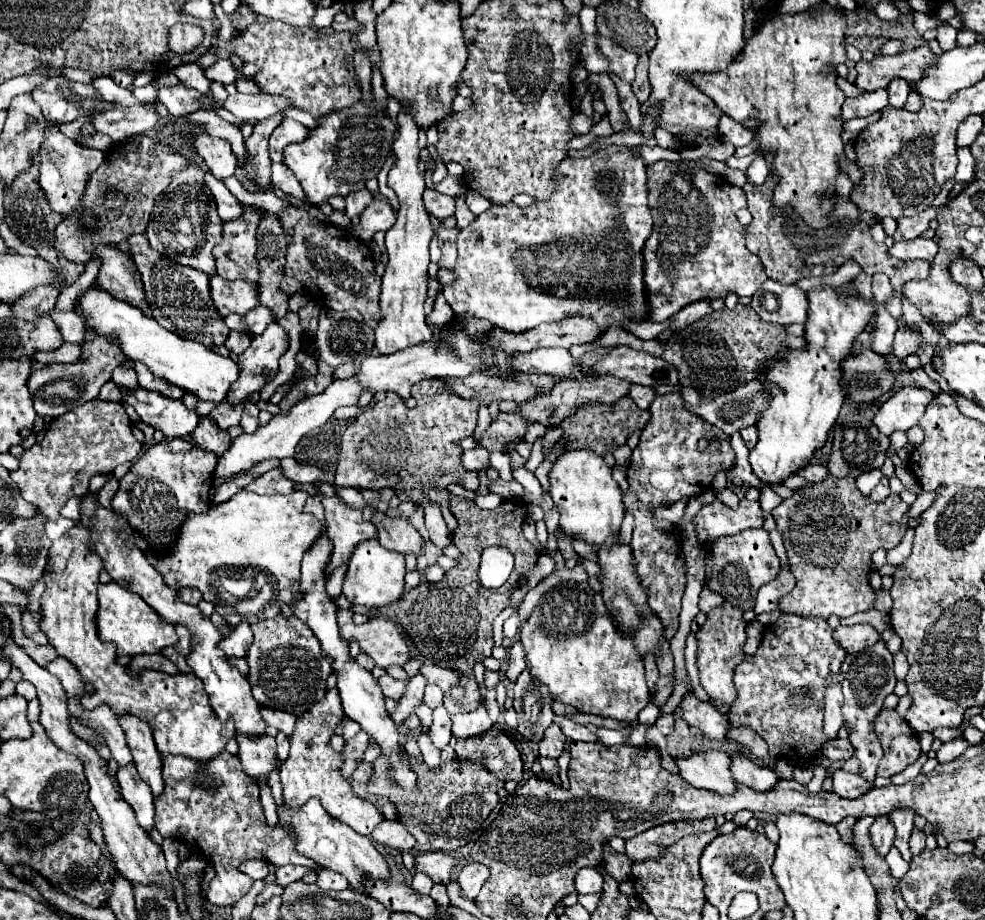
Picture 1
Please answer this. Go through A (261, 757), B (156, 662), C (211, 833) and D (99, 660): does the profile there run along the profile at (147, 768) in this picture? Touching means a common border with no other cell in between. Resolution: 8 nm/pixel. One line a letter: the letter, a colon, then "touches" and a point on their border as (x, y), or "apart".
A: apart
B: apart
C: touches (162, 779)
D: touches (150, 729)

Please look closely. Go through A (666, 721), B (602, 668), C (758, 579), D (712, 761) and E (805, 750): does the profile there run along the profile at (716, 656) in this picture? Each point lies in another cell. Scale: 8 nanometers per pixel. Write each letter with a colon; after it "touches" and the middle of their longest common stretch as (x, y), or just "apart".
A: apart
B: apart
C: touches (734, 606)
D: apart
E: touches (734, 682)

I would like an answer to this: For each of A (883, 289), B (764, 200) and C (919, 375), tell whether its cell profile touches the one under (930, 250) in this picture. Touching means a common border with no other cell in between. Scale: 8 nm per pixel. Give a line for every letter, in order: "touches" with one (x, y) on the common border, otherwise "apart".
A: apart
B: touches (906, 260)
C: apart

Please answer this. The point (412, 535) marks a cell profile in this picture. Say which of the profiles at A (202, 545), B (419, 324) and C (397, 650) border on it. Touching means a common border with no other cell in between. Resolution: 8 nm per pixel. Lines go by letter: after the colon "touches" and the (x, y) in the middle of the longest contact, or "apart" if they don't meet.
A: touches (376, 529)
B: apart
C: apart

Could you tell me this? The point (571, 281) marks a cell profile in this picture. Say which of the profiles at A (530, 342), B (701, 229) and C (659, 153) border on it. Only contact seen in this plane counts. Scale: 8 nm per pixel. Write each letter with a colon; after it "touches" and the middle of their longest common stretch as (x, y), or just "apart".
A: touches (552, 322)
B: touches (646, 242)
C: touches (641, 157)

